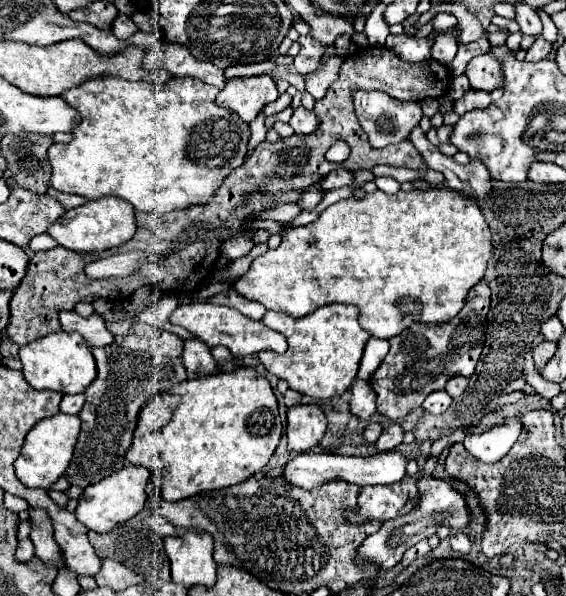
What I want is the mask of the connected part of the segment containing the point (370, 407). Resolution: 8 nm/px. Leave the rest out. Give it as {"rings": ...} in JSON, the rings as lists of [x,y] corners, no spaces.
{"rings":[[[359,378],[353,382],[349,406],[351,406],[351,412],[361,420],[371,418],[371,414],[375,412],[375,396],[373,396],[373,388],[369,388],[369,382]]]}

